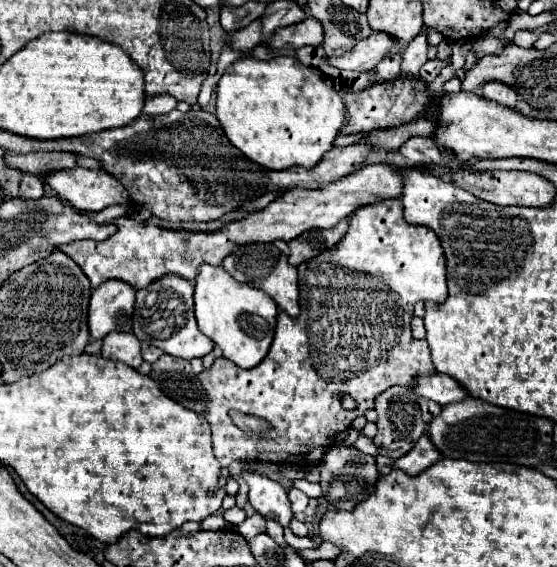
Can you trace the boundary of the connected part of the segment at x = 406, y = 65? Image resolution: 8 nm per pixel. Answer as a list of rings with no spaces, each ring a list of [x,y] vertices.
[[[424,27],[424,31],[402,53],[402,75],[404,77],[418,77],[420,67],[428,61],[426,51],[428,51],[428,43],[426,43],[426,27]]]

